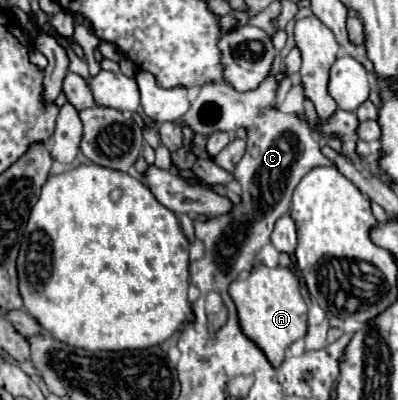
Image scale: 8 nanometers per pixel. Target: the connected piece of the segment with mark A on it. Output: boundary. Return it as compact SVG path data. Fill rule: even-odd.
M256 266L246 280L234 280L228 288L236 308L244 334L254 340L272 366L280 366L286 348L306 334L308 306L300 294L300 284L290 268Z

